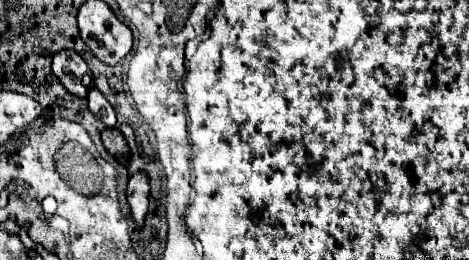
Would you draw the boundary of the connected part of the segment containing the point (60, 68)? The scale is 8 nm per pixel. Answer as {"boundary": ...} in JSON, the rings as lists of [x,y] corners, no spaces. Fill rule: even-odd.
{"boundary":[[[72,49],[58,51],[52,57],[52,73],[76,97],[86,97],[92,87],[92,75],[86,61]]]}

